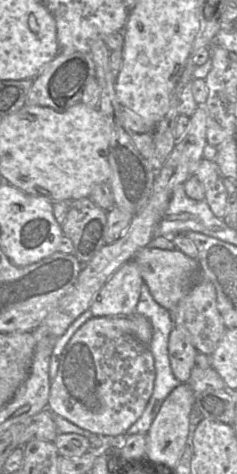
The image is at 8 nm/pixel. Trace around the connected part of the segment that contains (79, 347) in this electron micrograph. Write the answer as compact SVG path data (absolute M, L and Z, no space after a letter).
M93 316L63 349L57 375L51 381L47 408L94 434L123 435L144 412L155 376L149 346L137 339L128 316Z

